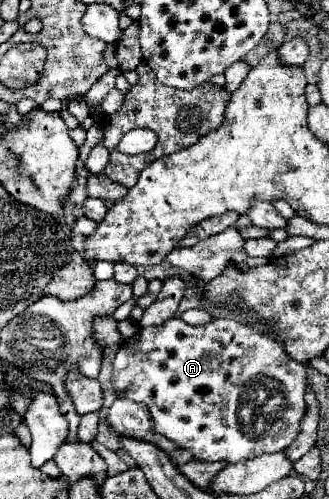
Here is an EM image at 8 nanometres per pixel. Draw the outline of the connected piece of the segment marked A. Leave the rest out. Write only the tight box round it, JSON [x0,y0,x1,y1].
[111,317,305,463]

